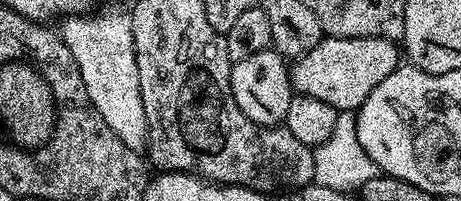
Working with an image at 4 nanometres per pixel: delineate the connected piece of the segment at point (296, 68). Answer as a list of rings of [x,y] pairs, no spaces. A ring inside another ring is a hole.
[[[325,35],[305,56],[295,57],[290,68],[292,87],[301,96],[318,98],[318,102],[326,102],[334,109],[352,112],[364,105],[366,98],[370,98],[370,90],[395,70],[401,60],[401,49],[386,38]]]

